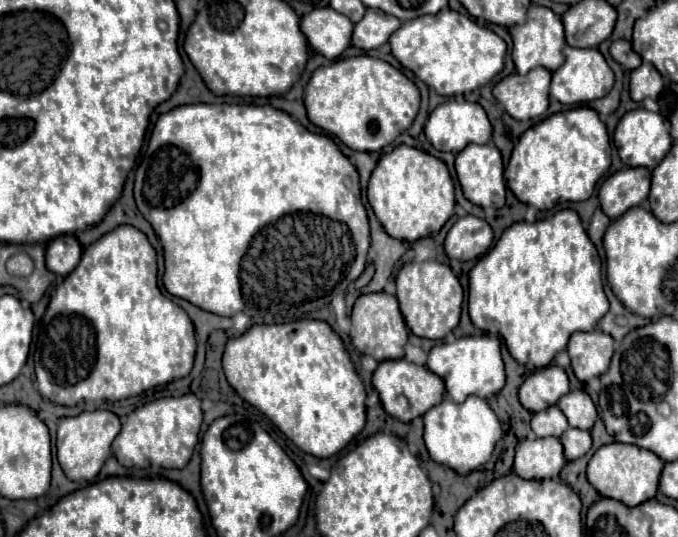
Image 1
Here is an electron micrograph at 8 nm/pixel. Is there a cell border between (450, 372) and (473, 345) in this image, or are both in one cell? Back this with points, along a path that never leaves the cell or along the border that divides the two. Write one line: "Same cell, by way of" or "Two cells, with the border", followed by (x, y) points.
Same cell, by way of (468, 351)

